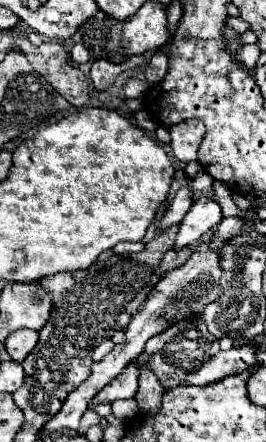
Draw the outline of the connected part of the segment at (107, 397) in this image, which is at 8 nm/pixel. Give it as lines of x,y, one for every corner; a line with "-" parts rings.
128,365
114,381
110,381
92,401
90,409
94,409
100,403
112,403
116,399
130,399
136,395
138,389
138,369
134,365

